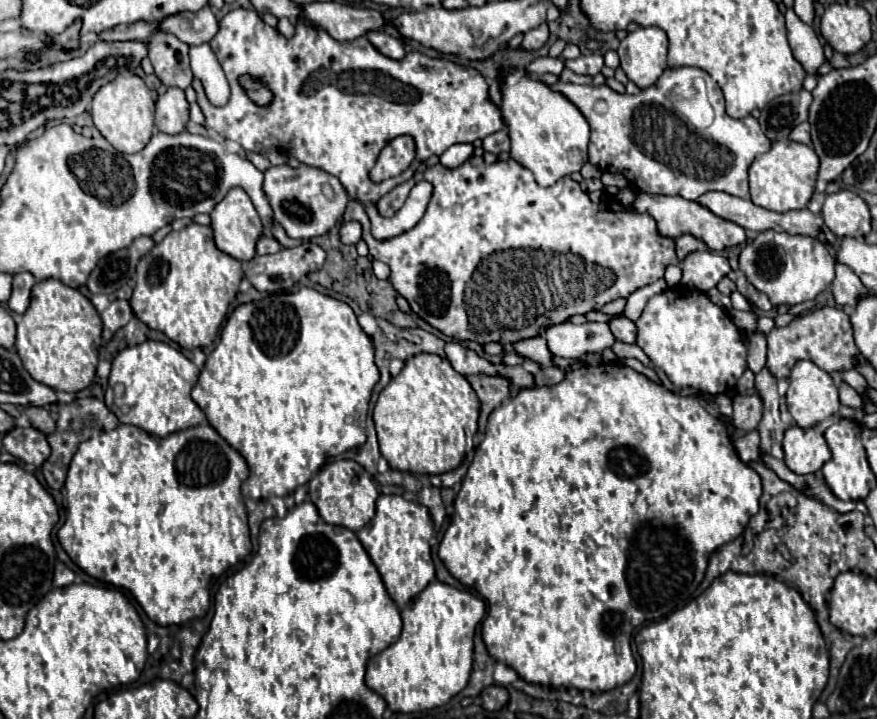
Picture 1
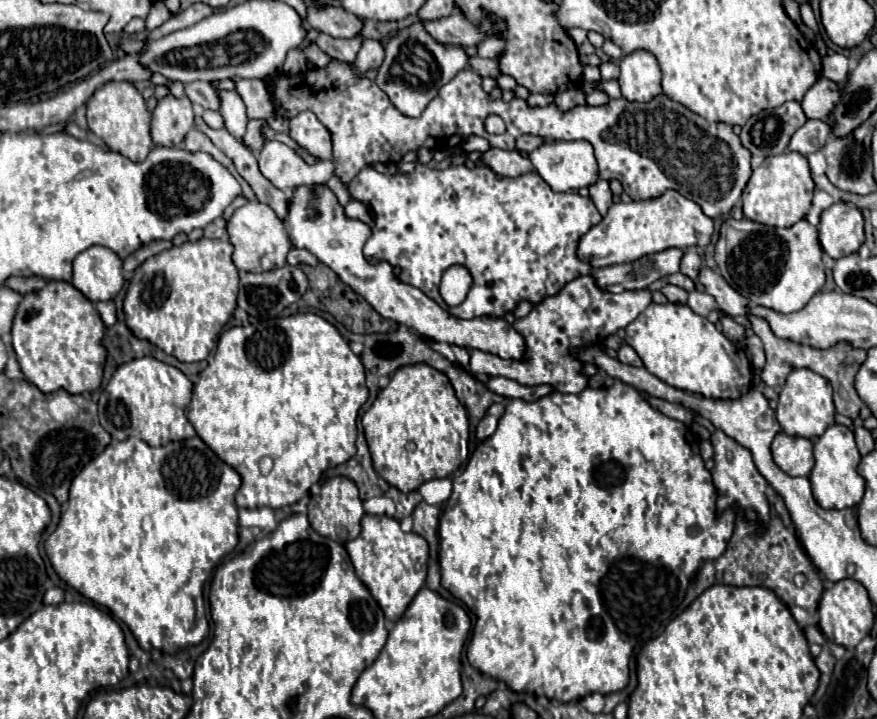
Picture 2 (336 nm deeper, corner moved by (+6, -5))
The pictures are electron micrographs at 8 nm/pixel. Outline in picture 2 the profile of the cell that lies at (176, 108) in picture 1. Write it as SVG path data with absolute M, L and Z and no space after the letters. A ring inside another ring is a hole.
M168 95L158 101L152 113L152 141L164 147L178 147L190 131L192 123L192 103L188 99L174 99L174 95Z

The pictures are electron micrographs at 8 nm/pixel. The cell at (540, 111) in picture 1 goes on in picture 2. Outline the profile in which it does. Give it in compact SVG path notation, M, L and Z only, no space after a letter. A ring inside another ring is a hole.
M550 141L540 149L532 151L530 161L534 163L538 175L554 189L554 191L572 191L590 187L598 181L598 163L594 157L592 145L588 141Z

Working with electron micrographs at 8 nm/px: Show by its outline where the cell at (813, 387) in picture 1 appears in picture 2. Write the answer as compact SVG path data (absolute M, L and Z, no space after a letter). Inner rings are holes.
M794 369L780 391L776 419L786 435L806 437L806 439L820 437L834 423L834 401L832 401L830 383L818 373L812 373L810 369Z

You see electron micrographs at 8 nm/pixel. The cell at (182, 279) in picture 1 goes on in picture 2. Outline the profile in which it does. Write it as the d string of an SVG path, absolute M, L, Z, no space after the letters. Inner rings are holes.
M200 239L144 261L134 271L124 299L128 329L182 363L204 361L236 309L238 269L232 263L232 251L228 239Z

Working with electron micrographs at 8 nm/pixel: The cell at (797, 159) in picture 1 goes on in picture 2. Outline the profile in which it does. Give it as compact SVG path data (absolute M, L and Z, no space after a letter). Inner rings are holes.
M782 153L774 157L766 157L760 167L756 167L750 175L746 189L742 191L744 217L770 227L792 227L810 209L812 203L814 181L810 177L808 161L800 153Z

